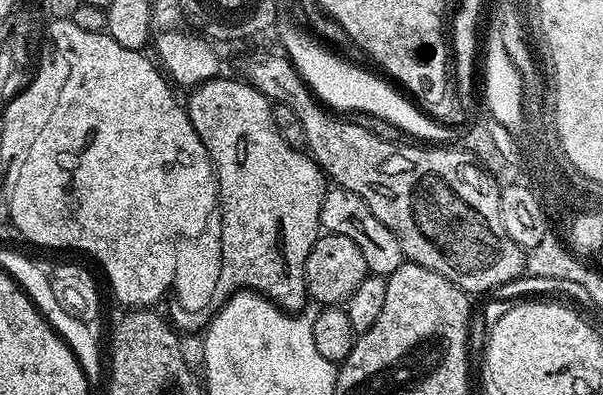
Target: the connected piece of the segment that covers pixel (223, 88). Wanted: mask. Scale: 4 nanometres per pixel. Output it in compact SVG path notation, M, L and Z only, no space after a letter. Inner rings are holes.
M225 75L214 77L211 81L206 81L202 85L193 86L190 101L185 102L187 113L190 114L190 122L192 127L196 127L196 135L200 135L200 139L206 148L206 154L210 157L214 167L214 176L218 178L218 199L220 202L220 217L222 213L222 237L216 237L213 241L207 243L205 250L214 254L218 260L217 266L219 271L214 280L214 289L211 289L208 298L208 322L213 319L222 309L222 304L239 291L253 291L267 297L269 301L273 301L275 305L287 311L301 310L302 304L307 304L308 294L306 291L306 280L304 279L304 267L308 255L312 251L312 247L317 243L320 236L322 224L320 223L320 203L324 203L324 195L328 188L327 178L324 176L318 162L313 157L307 155L303 150L294 149L280 135L280 131L276 131L276 123L274 122L274 110L271 102L266 98L260 90L255 89L253 85L245 80L229 81Z

